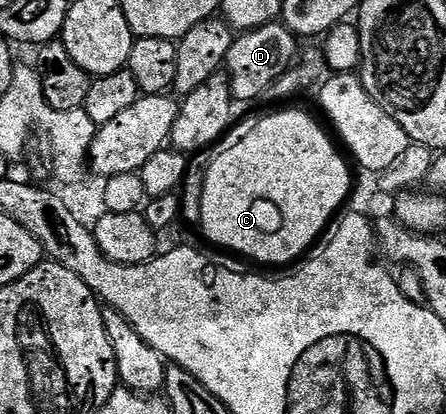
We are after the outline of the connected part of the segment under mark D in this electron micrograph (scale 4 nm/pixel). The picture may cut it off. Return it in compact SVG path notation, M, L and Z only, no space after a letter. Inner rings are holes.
M276 20L235 36L226 56L225 72L230 78L230 91L235 102L254 101L265 94L278 77L284 75L300 53L299 38L288 26Z

